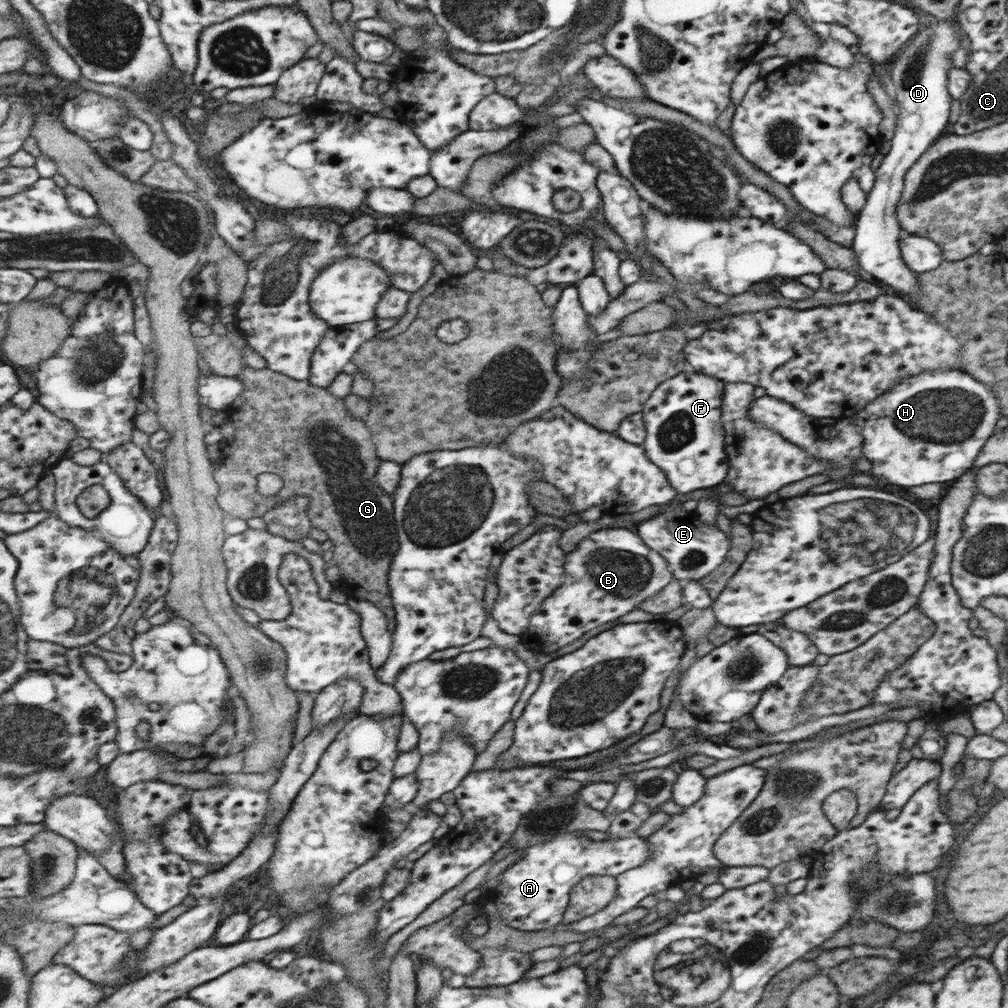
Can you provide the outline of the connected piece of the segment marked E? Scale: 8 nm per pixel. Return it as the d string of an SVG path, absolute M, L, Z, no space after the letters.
M682 505L666 506L656 518L644 522L638 528L637 535L651 550L658 551L670 563L675 578L688 581L700 581L710 572L714 572L727 556L731 540L716 526L707 526L699 520L697 511L686 511Z

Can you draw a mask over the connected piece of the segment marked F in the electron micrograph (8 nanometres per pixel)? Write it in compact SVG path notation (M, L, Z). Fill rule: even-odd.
M687 369L660 384L641 409L646 429L642 446L678 493L711 488L724 483L728 474L730 464L724 450L726 434L721 420L724 386L723 379Z

